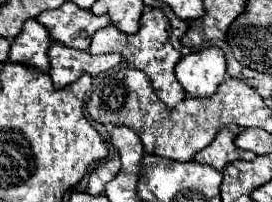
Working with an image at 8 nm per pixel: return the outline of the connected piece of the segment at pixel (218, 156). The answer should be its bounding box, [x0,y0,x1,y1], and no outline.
[195,126,255,170]

